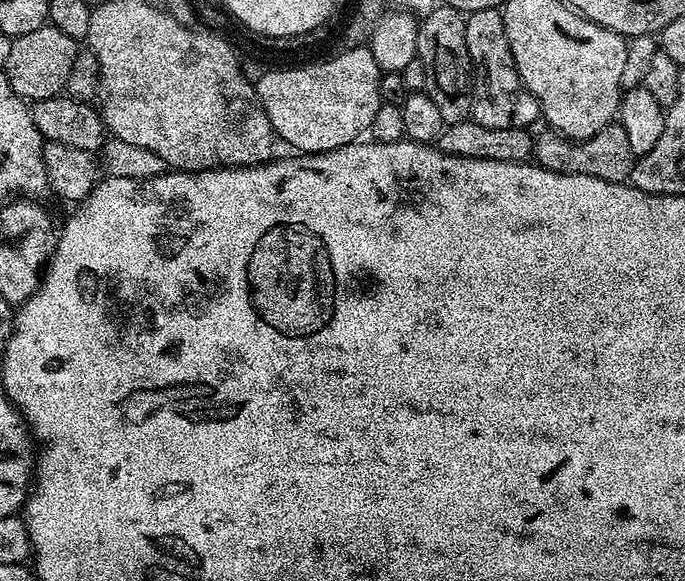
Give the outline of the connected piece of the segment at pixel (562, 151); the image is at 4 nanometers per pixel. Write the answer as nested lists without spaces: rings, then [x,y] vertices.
[[[618,122],[607,124],[598,135],[588,140],[569,140],[559,132],[543,130],[534,136],[534,160],[541,168],[558,174],[586,174],[590,178],[602,178],[606,182],[625,183],[631,177],[632,166],[638,157],[630,150],[626,130]]]

